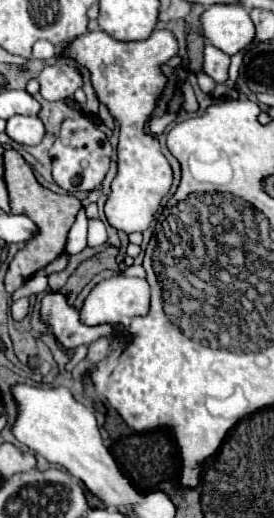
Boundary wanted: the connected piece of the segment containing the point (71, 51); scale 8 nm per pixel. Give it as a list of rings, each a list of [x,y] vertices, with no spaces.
[[[154,29],[144,41],[122,43],[114,41],[104,31],[88,31],[72,41],[60,57],[76,61],[80,67],[90,71],[92,89],[110,115],[120,123],[118,143],[118,173],[112,181],[112,193],[106,201],[104,213],[112,227],[124,233],[146,231],[152,223],[162,197],[172,185],[172,169],[160,151],[156,135],[148,133],[148,121],[154,113],[160,95],[168,85],[168,77],[162,73],[162,65],[178,53],[176,37],[166,29]]]

